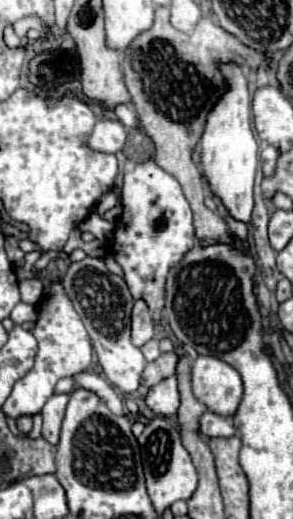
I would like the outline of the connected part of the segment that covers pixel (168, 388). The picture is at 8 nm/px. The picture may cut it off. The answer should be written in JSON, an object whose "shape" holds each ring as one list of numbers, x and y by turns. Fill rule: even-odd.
{"shape":[[176,376,166,378,164,382,152,386,144,396,146,406,160,416,172,416,178,412,180,394,178,394,178,380]]}

